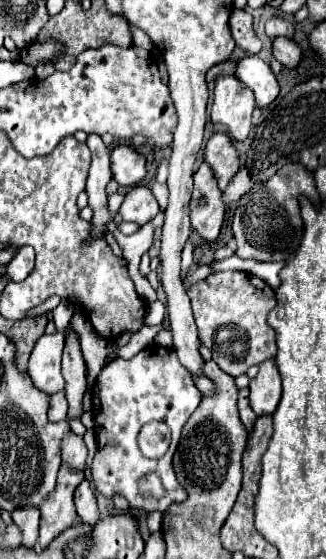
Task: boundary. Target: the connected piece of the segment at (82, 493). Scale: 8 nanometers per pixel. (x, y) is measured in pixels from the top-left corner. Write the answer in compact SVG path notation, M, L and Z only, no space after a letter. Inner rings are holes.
M83 481L75 489L75 507L77 507L77 515L79 515L79 519L83 523L97 525L101 521L101 515L99 515L99 509L97 509L97 501L95 501L95 493L91 491L87 481Z

